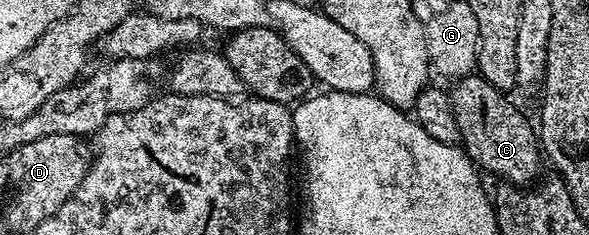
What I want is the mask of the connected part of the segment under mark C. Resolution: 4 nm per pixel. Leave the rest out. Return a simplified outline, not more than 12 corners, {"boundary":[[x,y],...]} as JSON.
{"boundary":[[478,73],[450,84],[480,172],[531,185],[536,128]]}

